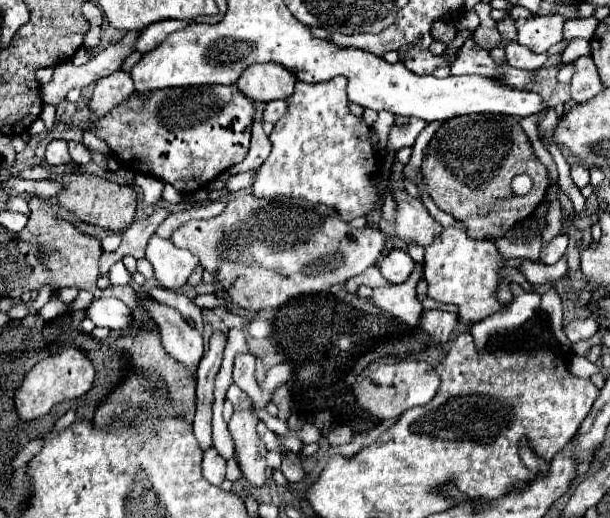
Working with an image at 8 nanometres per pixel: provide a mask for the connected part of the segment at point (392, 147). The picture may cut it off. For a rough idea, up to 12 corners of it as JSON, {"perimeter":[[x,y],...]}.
{"perimeter":[[411,120],[405,126],[391,126],[387,148],[399,152],[413,146],[425,120]]}

